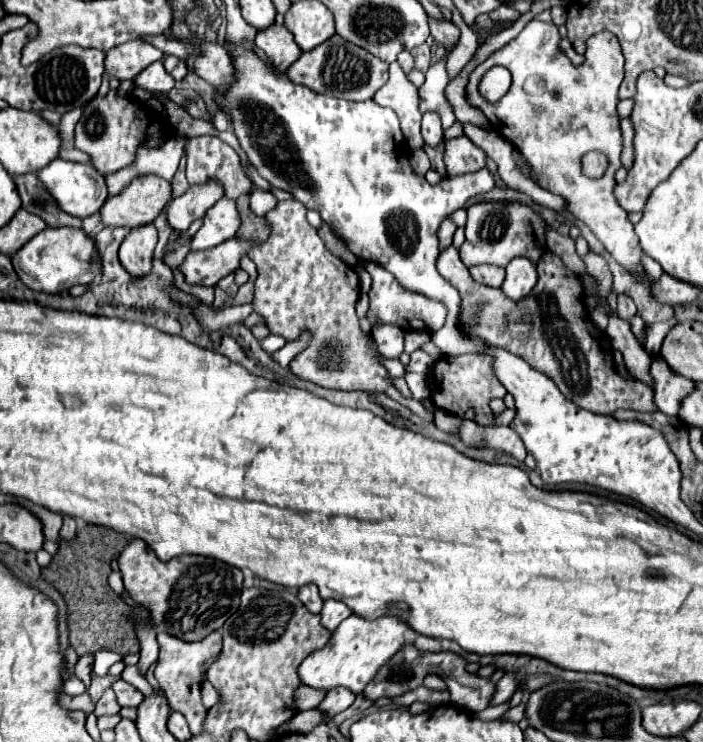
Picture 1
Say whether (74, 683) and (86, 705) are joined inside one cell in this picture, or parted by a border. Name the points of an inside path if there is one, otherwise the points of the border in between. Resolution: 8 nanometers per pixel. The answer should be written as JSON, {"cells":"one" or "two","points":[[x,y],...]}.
{"cells":"two","points":[[63,690],[68,695],[71,696],[87,694]]}

